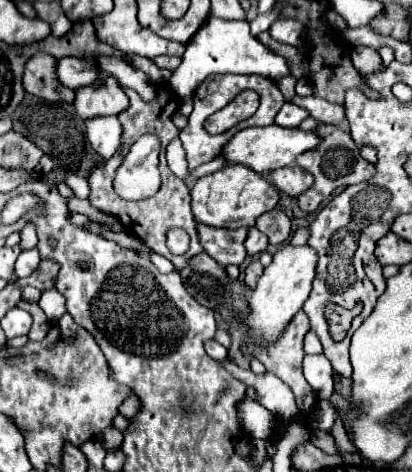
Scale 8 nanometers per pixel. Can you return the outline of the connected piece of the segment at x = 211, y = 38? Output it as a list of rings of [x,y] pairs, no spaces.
[[[210,16],[202,28],[194,34],[190,40],[182,64],[174,70],[172,78],[168,80],[168,86],[180,96],[180,98],[192,98],[196,88],[202,84],[202,80],[210,74],[260,74],[266,76],[274,82],[278,82],[282,76],[290,74],[288,64],[282,56],[270,52],[262,42],[258,42],[250,34],[250,26],[246,20],[238,22],[228,22],[228,20],[218,20],[216,16]]]

